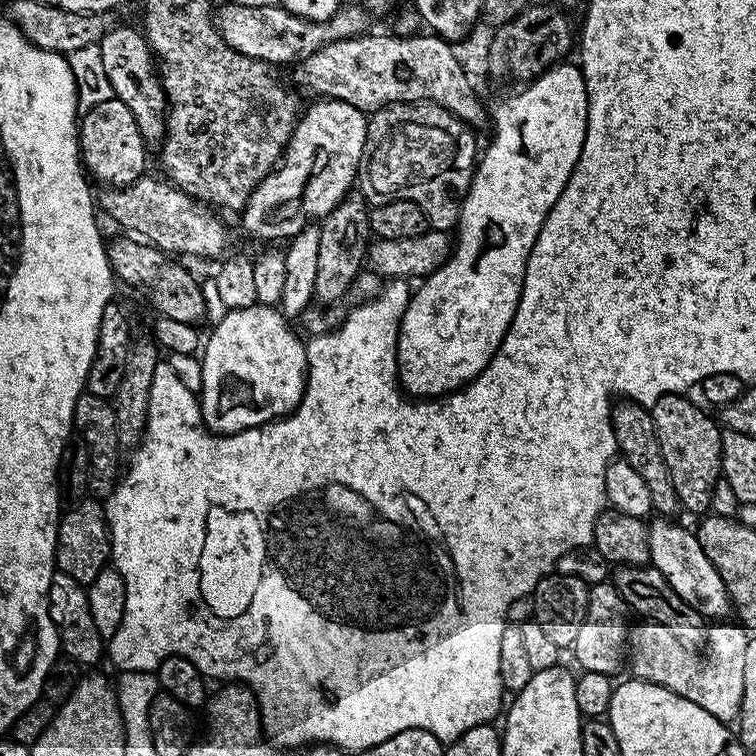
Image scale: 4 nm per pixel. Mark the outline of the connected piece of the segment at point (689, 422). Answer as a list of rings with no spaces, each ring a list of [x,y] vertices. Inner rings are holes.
[[[673,394],[658,398],[650,406],[652,421],[656,427],[656,437],[662,446],[662,458],[668,467],[670,478],[674,482],[674,490],[680,499],[680,507],[686,513],[700,512],[704,514],[710,508],[710,485],[721,479],[720,441],[721,425],[703,412],[699,403],[695,404],[684,394]]]

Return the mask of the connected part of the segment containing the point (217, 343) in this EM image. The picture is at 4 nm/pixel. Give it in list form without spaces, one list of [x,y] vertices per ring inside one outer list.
[[[259,302],[251,304],[249,308],[233,308],[228,310],[221,321],[211,325],[212,333],[208,336],[208,341],[204,344],[204,356],[200,360],[202,370],[202,388],[199,392],[200,413],[204,416],[204,427],[209,432],[215,432],[222,436],[230,436],[233,432],[241,432],[247,428],[258,428],[262,424],[271,424],[273,420],[289,416],[300,404],[300,399],[304,397],[304,386],[308,383],[308,349],[305,341],[299,340],[292,333],[286,319],[279,307],[261,304]]]

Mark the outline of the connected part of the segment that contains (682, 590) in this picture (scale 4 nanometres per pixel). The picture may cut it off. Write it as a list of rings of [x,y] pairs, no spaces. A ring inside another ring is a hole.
[[[656,518],[648,524],[648,558],[651,567],[657,568],[662,574],[662,578],[666,578],[666,582],[670,582],[670,586],[678,594],[678,598],[685,600],[694,611],[700,613],[701,617],[727,617],[724,615],[730,612],[730,601],[728,599],[728,591],[718,574],[718,570],[712,565],[710,558],[706,558],[706,554],[698,542],[695,531],[691,527],[689,529],[683,528],[680,524],[672,523],[676,522],[669,522],[664,518]]]

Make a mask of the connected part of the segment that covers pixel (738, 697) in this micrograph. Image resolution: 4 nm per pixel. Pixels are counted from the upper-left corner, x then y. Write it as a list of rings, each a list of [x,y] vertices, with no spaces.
[[[653,620],[636,622],[628,630],[628,647],[626,649],[626,660],[632,664],[631,675],[638,680],[645,680],[654,686],[662,686],[682,698],[687,698],[689,702],[694,702],[694,706],[702,706],[706,714],[714,714],[714,718],[725,722],[732,722],[740,715],[740,707],[743,700],[743,679],[745,677],[745,653],[749,640],[749,633],[745,631],[739,623],[724,624],[728,622],[716,622],[711,629],[706,632],[706,645],[704,656],[699,656],[696,652],[691,652],[689,645],[683,640],[679,640],[668,626],[656,624]]]

